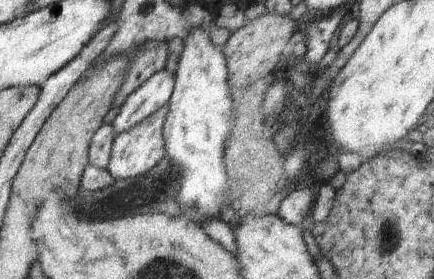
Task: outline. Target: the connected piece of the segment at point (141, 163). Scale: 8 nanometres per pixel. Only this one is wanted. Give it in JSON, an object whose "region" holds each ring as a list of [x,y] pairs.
{"region":[[[168,104],[155,110],[146,120],[140,121],[134,128],[116,134],[110,153],[108,172],[115,178],[135,178],[147,173],[166,157],[163,126],[168,114]]]}

